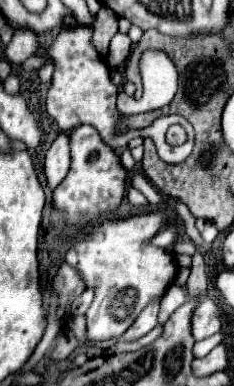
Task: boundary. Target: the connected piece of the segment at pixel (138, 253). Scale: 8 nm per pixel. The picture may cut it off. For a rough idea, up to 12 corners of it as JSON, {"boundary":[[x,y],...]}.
{"boundary":[[165,211],[77,233],[65,261],[95,299],[89,341],[121,337],[179,265]]}

